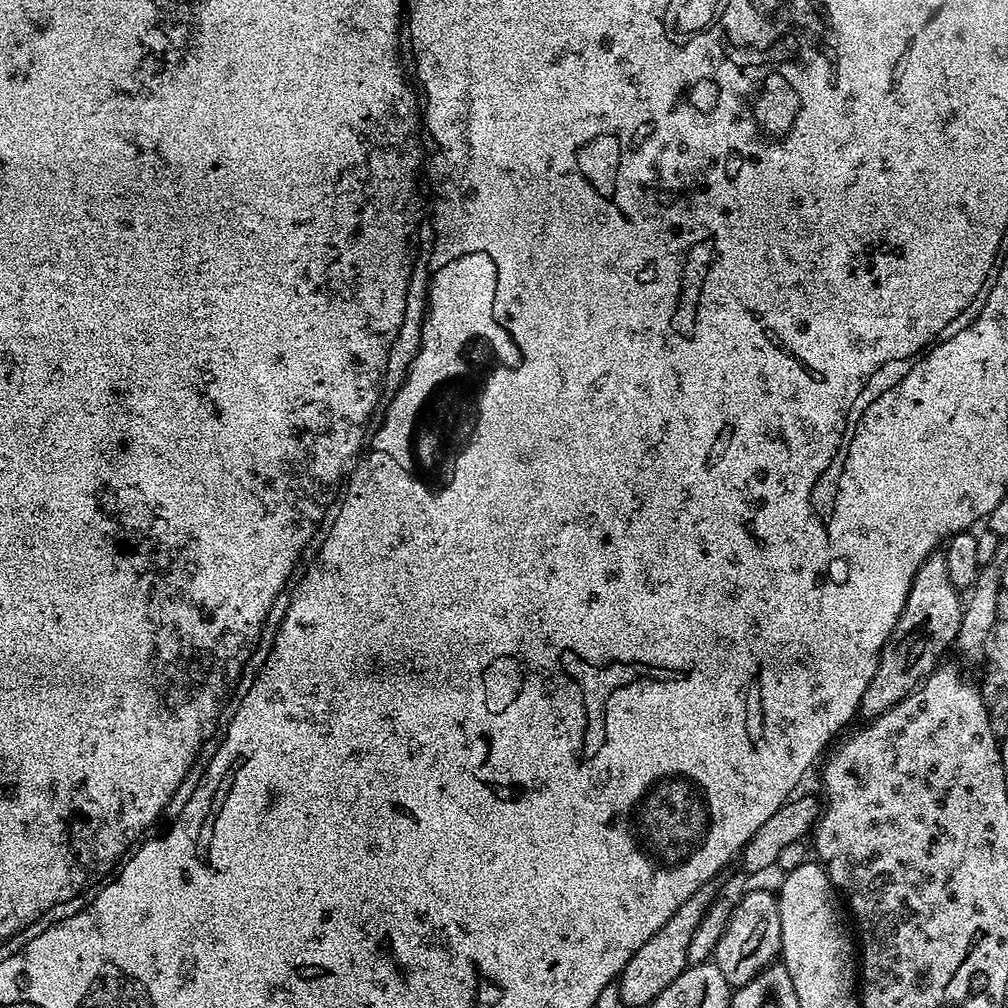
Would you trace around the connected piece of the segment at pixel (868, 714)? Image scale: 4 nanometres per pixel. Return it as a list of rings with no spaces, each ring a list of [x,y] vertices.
[[[943,555],[928,556],[918,574],[914,574],[896,629],[880,652],[878,670],[874,670],[874,678],[870,678],[866,694],[862,694],[859,715],[864,716],[865,721],[873,720],[919,688],[920,683],[945,659],[944,651],[955,645],[963,617],[962,596],[950,582],[950,570],[946,570]]]

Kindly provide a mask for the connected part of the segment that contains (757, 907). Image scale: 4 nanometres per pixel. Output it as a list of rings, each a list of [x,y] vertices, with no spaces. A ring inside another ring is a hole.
[[[770,892],[743,893],[744,897],[735,901],[730,926],[722,934],[716,947],[714,962],[722,970],[722,978],[733,988],[738,989],[750,978],[754,978],[780,956],[782,922],[780,921],[780,901]]]

